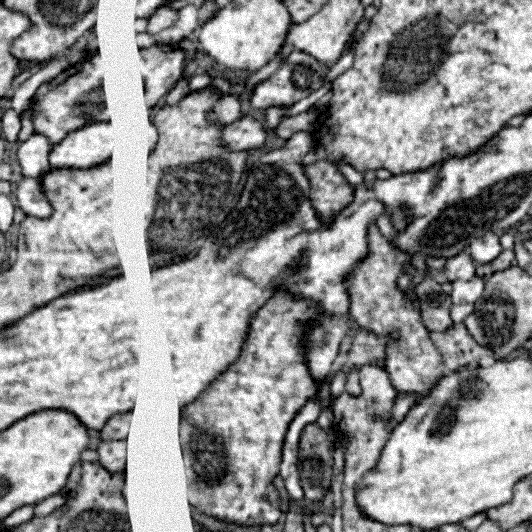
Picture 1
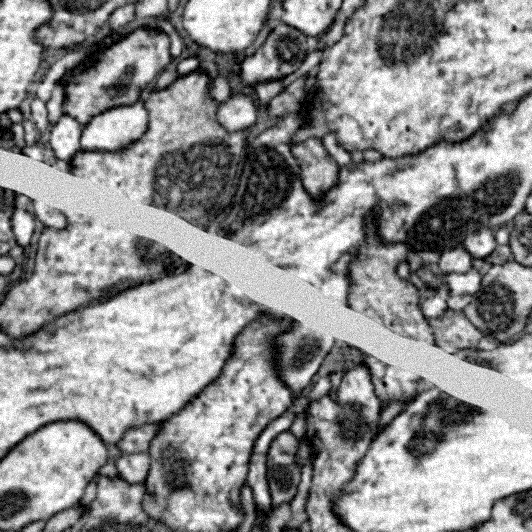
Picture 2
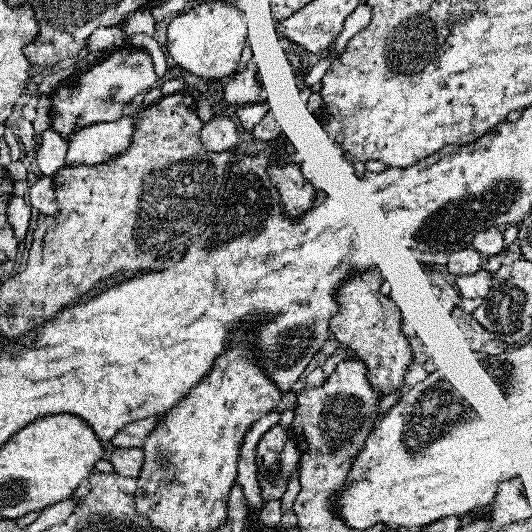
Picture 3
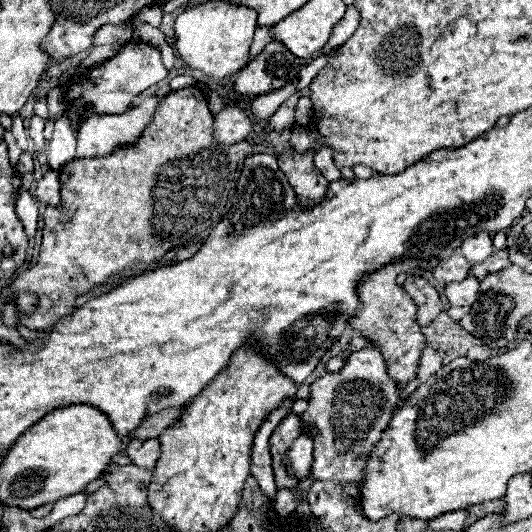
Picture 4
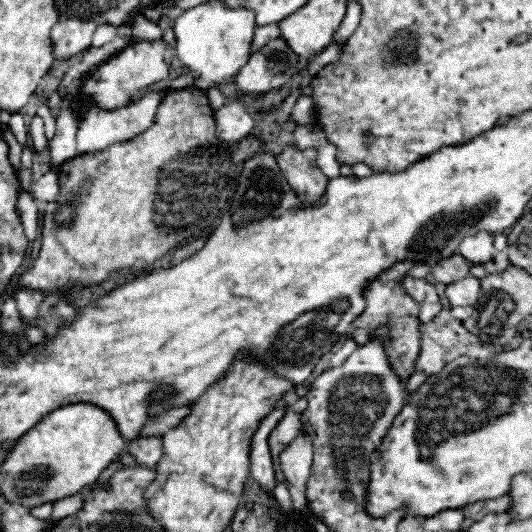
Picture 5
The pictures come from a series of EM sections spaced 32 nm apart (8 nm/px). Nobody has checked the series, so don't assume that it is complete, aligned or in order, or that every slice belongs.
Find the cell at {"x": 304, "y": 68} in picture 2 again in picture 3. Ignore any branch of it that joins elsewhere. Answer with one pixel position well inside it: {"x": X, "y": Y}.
{"x": 315, "y": 75}

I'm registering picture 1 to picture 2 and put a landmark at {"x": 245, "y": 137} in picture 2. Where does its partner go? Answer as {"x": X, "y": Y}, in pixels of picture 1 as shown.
{"x": 252, "y": 154}

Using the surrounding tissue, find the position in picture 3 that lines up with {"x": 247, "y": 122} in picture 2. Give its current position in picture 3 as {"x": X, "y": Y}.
{"x": 228, "y": 146}

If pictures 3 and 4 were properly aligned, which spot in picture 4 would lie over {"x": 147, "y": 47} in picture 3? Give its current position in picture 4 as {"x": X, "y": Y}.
{"x": 156, "y": 42}

